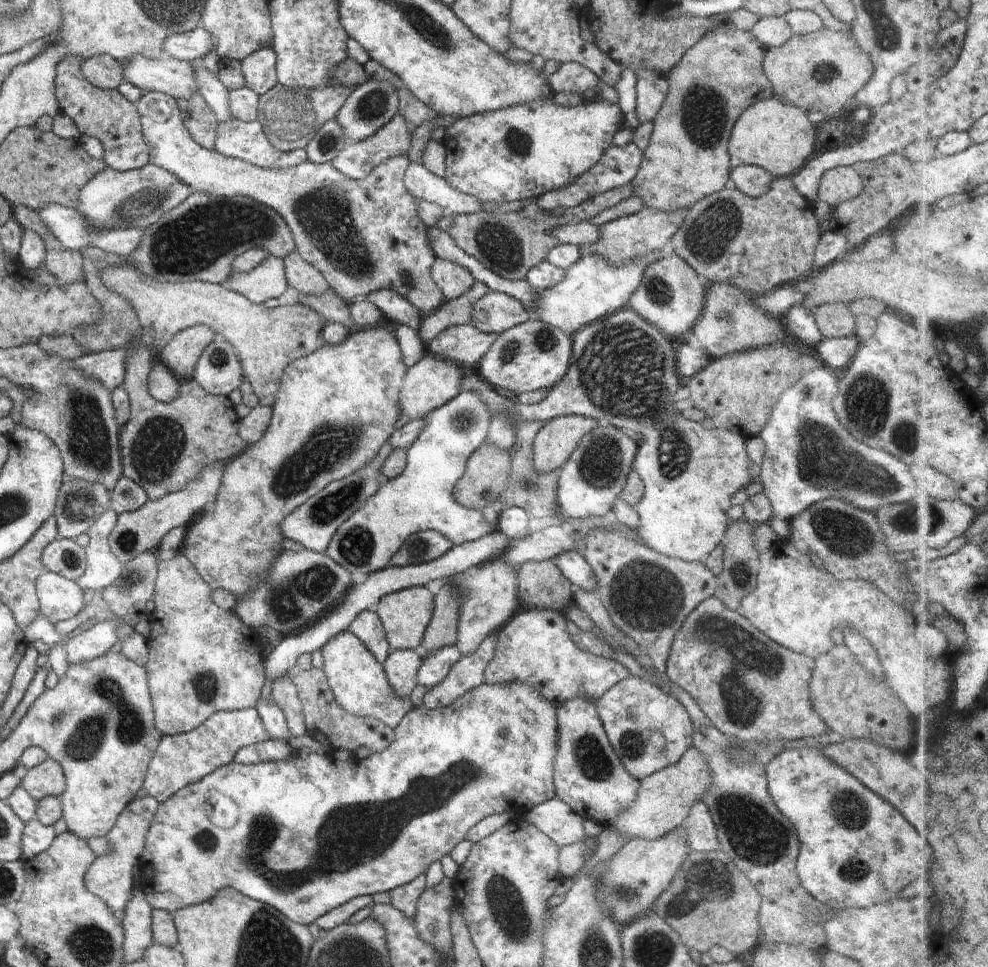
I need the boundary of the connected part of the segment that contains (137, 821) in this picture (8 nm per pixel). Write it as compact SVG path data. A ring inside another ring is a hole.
M146 796L134 798L122 811L112 830L108 832L108 840L112 843L113 850L104 857L96 857L85 874L87 889L99 896L112 909L112 912L122 920L126 905L128 904L132 889L137 884L132 876L134 866L139 866L144 852L146 835L159 809L159 803L155 798Z

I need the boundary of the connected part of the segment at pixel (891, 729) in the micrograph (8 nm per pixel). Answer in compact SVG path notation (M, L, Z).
M836 645L814 660L809 693L815 711L832 732L845 739L864 739L907 754L912 730L908 707L880 679L876 680L845 645Z

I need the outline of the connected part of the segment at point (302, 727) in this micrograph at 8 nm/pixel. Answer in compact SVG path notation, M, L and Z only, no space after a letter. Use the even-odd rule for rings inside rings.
M286 675L273 680L273 691L270 698L285 712L287 725L292 737L301 737L306 734L307 726L303 715L301 700L294 686Z

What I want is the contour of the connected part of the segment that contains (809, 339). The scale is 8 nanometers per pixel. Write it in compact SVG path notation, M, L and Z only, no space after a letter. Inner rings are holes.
M804 305L790 307L782 320L786 328L794 333L794 336L797 336L809 346L814 346L814 344L816 346L824 338L813 317L813 310L807 309Z

